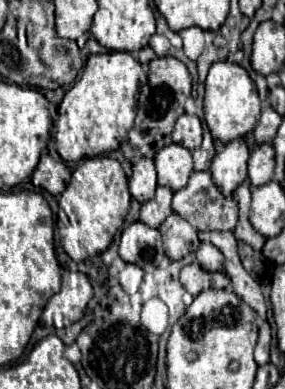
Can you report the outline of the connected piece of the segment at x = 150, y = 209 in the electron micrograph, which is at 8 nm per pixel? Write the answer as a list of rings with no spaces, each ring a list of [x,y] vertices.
[[[160,186],[156,190],[156,196],[142,204],[140,208],[140,220],[152,228],[158,228],[170,214],[172,214],[172,190]]]

